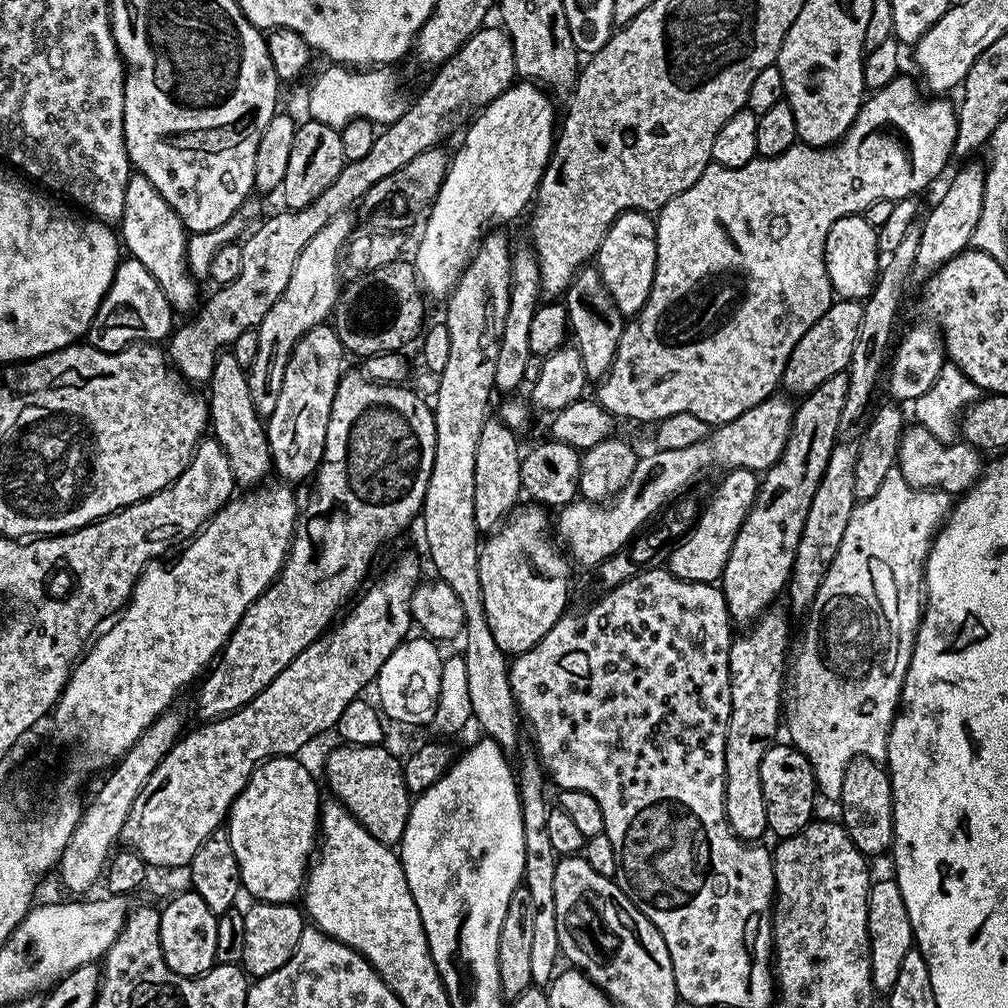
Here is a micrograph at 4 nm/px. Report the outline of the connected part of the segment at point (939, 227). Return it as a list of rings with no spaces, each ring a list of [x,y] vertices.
[[[976,158],[969,159],[952,176],[952,181],[944,188],[944,193],[936,200],[936,205],[928,212],[924,224],[919,225],[920,241],[918,242],[918,254],[914,258],[912,276],[918,278],[927,277],[936,272],[950,258],[965,251],[972,243],[974,226],[978,226],[978,218],[982,218],[982,202],[986,190],[986,168],[979,164]]]

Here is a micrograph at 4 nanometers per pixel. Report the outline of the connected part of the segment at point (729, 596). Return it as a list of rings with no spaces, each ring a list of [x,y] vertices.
[[[841,374],[826,378],[815,390],[807,393],[804,400],[795,409],[792,417],[792,433],[784,447],[784,452],[774,462],[774,466],[763,473],[760,491],[752,504],[748,517],[742,522],[742,530],[738,530],[738,538],[734,538],[734,550],[730,550],[730,558],[724,567],[724,574],[718,581],[718,587],[724,593],[724,601],[728,607],[728,617],[733,625],[751,626],[758,617],[767,612],[776,595],[783,593],[792,577],[794,554],[798,550],[798,538],[802,538],[802,526],[806,526],[806,510],[810,510],[810,498],[814,498],[814,490],[818,490],[818,482],[822,478],[822,470],[826,470],[826,458],[830,458],[830,450],[837,444],[836,431],[842,428],[842,402],[846,398],[848,377]]]

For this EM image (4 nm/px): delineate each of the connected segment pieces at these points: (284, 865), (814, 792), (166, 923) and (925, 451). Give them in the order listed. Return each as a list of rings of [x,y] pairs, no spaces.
[[[274,756],[264,761],[252,771],[248,784],[240,791],[226,817],[226,831],[238,862],[243,891],[266,904],[290,904],[301,895],[310,861],[318,848],[322,799],[315,778],[308,773],[307,766],[298,761],[291,756]]]
[[[773,743],[762,758],[762,798],[766,798],[768,832],[776,838],[793,836],[802,831],[813,819],[812,807],[818,801],[818,789],[814,770],[808,759],[792,747],[791,743]]]
[[[191,890],[173,895],[165,904],[168,905],[161,907],[159,914],[160,941],[166,966],[174,970],[174,974],[183,976],[200,976],[210,971],[217,963],[217,916],[212,913],[210,906],[206,906],[206,902],[202,902],[202,898],[198,898],[198,894]]]
[[[919,426],[904,429],[900,439],[898,471],[912,488],[930,488],[946,492],[949,497],[959,498],[977,484],[985,468],[985,457],[972,444],[939,440],[930,434],[930,430]]]

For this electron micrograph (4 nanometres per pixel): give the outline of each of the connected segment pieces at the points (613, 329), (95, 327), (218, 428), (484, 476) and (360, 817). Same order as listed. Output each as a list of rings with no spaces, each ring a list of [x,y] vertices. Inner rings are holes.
[[[585,266],[576,273],[574,279],[569,282],[567,292],[563,293],[562,303],[568,311],[568,326],[574,347],[582,358],[584,375],[589,381],[599,382],[611,368],[614,362],[614,354],[618,348],[618,342],[624,333],[625,317],[610,298],[599,271],[595,267]]]
[[[131,258],[121,259],[116,268],[114,282],[110,282],[104,301],[98,306],[96,317],[86,333],[87,343],[103,352],[117,352],[129,344],[167,341],[173,331],[173,308],[168,305],[166,294],[154,282],[150,270],[142,262]]]
[[[225,350],[217,356],[212,376],[206,385],[206,399],[211,435],[222,446],[237,485],[244,490],[263,485],[269,479],[268,472],[270,476],[273,471],[266,424],[256,413],[248,385],[248,372],[238,366],[238,358],[234,358],[231,351]]]
[[[494,416],[485,419],[482,432],[478,434],[477,453],[474,454],[474,522],[481,533],[491,533],[521,499],[522,447],[516,441],[516,436],[517,433],[509,424]]]
[[[341,743],[339,747],[329,754],[324,764],[324,776],[328,779],[331,795],[365,830],[374,834],[378,842],[399,845],[413,802],[406,786],[402,760],[378,744],[358,746]]]

